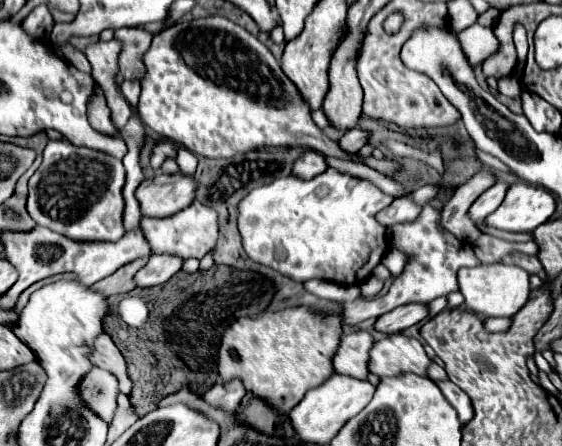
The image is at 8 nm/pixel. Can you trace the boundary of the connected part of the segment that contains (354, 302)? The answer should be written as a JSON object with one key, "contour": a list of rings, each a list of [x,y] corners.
{"contour":[[[427,183],[427,185],[413,191],[411,199],[413,199],[415,205],[421,207],[421,213],[415,221],[397,223],[397,225],[387,227],[389,249],[397,249],[397,251],[405,253],[405,257],[407,257],[403,273],[393,281],[387,295],[367,301],[367,299],[361,297],[359,285],[341,285],[341,283],[319,281],[319,279],[311,279],[311,281],[303,283],[303,287],[309,293],[313,293],[321,299],[331,299],[331,301],[343,303],[345,321],[351,323],[351,325],[361,323],[369,317],[381,317],[381,315],[385,315],[385,313],[389,313],[389,311],[393,311],[395,307],[401,307],[401,305],[429,303],[429,301],[433,301],[441,295],[449,295],[451,291],[457,291],[457,271],[461,267],[475,267],[479,263],[477,263],[469,243],[459,241],[457,237],[449,235],[447,231],[443,231],[439,227],[439,213],[429,205],[429,199],[433,199],[437,195],[437,191],[433,191],[433,187],[437,187],[437,183]]]}

